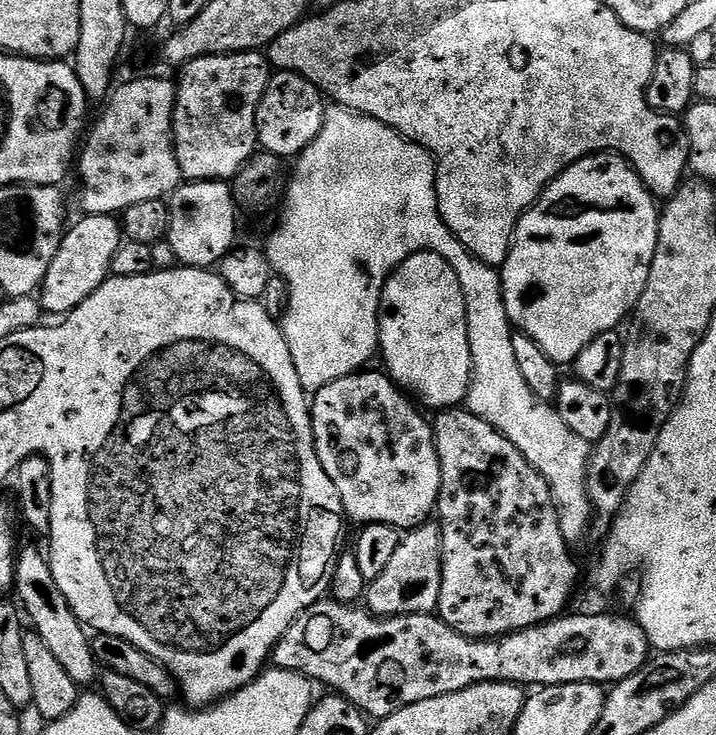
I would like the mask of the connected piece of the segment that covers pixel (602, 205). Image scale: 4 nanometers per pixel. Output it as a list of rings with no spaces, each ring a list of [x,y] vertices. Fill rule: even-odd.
[[[597,152],[586,154],[578,162],[571,164],[557,180],[551,180],[536,203],[524,213],[518,222],[516,233],[512,236],[512,249],[508,252],[506,262],[499,269],[502,290],[504,291],[504,305],[506,314],[510,318],[513,329],[521,336],[534,338],[538,346],[542,346],[542,354],[550,358],[557,366],[571,365],[598,338],[598,334],[617,331],[624,319],[633,315],[636,303],[642,298],[642,290],[646,290],[646,278],[650,278],[650,262],[654,262],[654,250],[658,246],[658,226],[660,225],[660,212],[658,204],[647,186],[640,180],[636,169],[622,156],[611,152]]]

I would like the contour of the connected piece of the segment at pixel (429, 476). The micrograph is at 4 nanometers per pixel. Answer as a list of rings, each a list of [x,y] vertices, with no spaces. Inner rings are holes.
[[[361,370],[346,378],[338,378],[315,393],[310,411],[318,462],[322,462],[322,470],[326,470],[330,482],[334,482],[338,498],[342,498],[344,516],[351,523],[353,520],[356,526],[389,524],[407,530],[425,523],[435,513],[442,470],[432,426],[427,419],[424,421],[425,413],[396,387],[391,376],[383,371]]]

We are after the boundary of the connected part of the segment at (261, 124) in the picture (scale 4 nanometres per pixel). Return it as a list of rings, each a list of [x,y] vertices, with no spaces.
[[[277,71],[266,86],[266,94],[256,115],[256,143],[281,158],[295,158],[318,138],[326,111],[326,100],[319,88],[293,72]]]

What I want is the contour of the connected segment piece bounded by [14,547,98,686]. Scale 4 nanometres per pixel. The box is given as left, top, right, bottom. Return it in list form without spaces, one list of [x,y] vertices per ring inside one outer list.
[[[21,547],[17,551],[14,596],[19,607],[26,613],[31,631],[36,632],[38,638],[46,642],[48,649],[54,653],[54,659],[63,666],[66,674],[70,674],[70,678],[74,678],[74,682],[78,685],[95,685],[98,680],[98,665],[96,656],[92,653],[89,629],[81,624],[74,610],[70,610],[70,602],[66,602],[66,594],[58,590],[58,582],[54,582],[52,566],[41,549],[39,552],[36,548]]]

